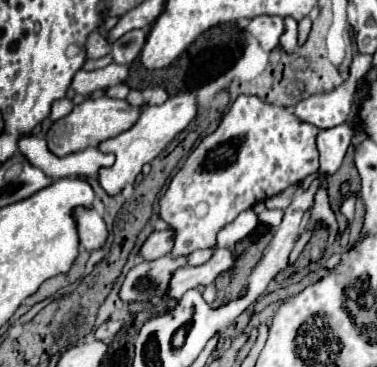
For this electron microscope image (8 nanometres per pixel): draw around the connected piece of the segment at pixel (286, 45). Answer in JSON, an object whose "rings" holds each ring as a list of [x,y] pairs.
{"rings":[[[286,17],[284,25],[286,25],[286,31],[280,37],[280,45],[286,53],[292,53],[298,47],[298,21],[292,17]]]}

